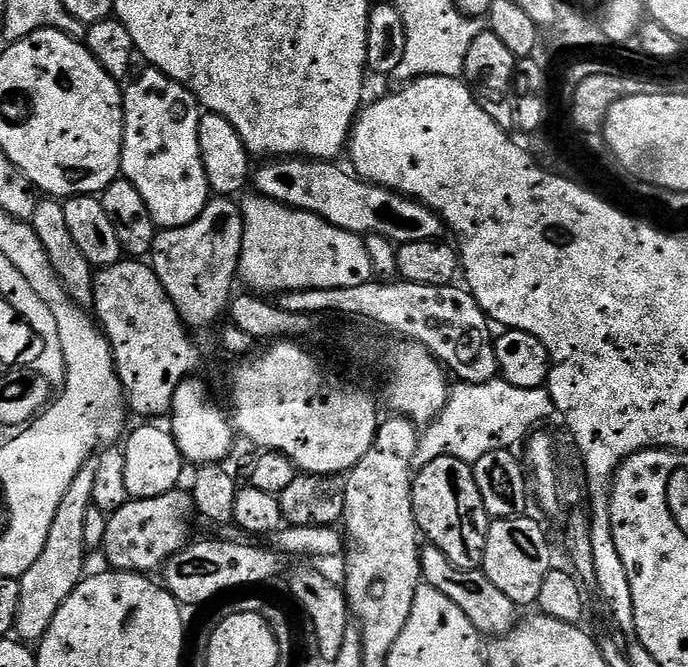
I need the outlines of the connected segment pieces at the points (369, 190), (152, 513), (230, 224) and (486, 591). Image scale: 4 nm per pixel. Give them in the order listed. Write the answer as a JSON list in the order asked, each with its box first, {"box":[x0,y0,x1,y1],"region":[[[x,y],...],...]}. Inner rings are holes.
[{"box":[254,158,446,246],"region":[[[272,158],[261,164],[264,165],[261,168],[259,165],[254,172],[254,188],[256,184],[255,191],[259,195],[285,204],[287,208],[314,214],[342,230],[355,232],[361,238],[384,235],[399,246],[410,242],[440,240],[445,235],[446,225],[433,208],[395,192],[393,188],[369,184],[347,171],[344,173],[339,163],[307,158]]]},{"box":[92,447,197,573],"region":[[[105,447],[95,459],[98,462],[98,471],[94,477],[92,502],[97,504],[104,513],[111,514],[108,516],[105,540],[102,545],[105,558],[112,563],[109,565],[113,569],[122,572],[159,573],[171,556],[181,552],[190,543],[188,535],[192,532],[192,516],[197,515],[191,491],[167,492],[149,500],[129,499],[128,504],[124,504],[124,500],[126,501],[124,491],[126,458],[123,447]],[[115,508],[120,509],[113,514],[112,511]]]},{"box":[150,198,244,329],"region":[[[212,198],[202,214],[181,228],[166,228],[157,231],[156,241],[150,253],[150,266],[162,286],[168,291],[168,297],[180,312],[180,319],[189,329],[208,328],[220,315],[225,315],[234,295],[232,283],[238,280],[238,265],[242,250],[242,234],[244,233],[244,216],[240,212],[240,204],[232,198]]]},{"box":[420,545,517,638],"region":[[[425,545],[420,555],[421,577],[425,583],[440,590],[446,598],[450,598],[464,614],[466,614],[475,628],[483,635],[499,638],[508,635],[517,625],[517,605],[513,604],[506,594],[486,577],[483,569],[464,571],[454,567],[453,563],[442,554],[437,547]]]}]

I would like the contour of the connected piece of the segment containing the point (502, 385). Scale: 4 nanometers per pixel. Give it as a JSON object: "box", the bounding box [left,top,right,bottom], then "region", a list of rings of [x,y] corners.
{"box":[413,378,556,471],"region":[[[502,378],[488,383],[459,381],[451,387],[446,406],[423,429],[414,454],[413,469],[420,471],[440,457],[454,457],[472,465],[486,453],[517,447],[516,444],[521,443],[534,427],[541,425],[538,423],[554,418],[556,413],[547,387],[514,387]]]}

